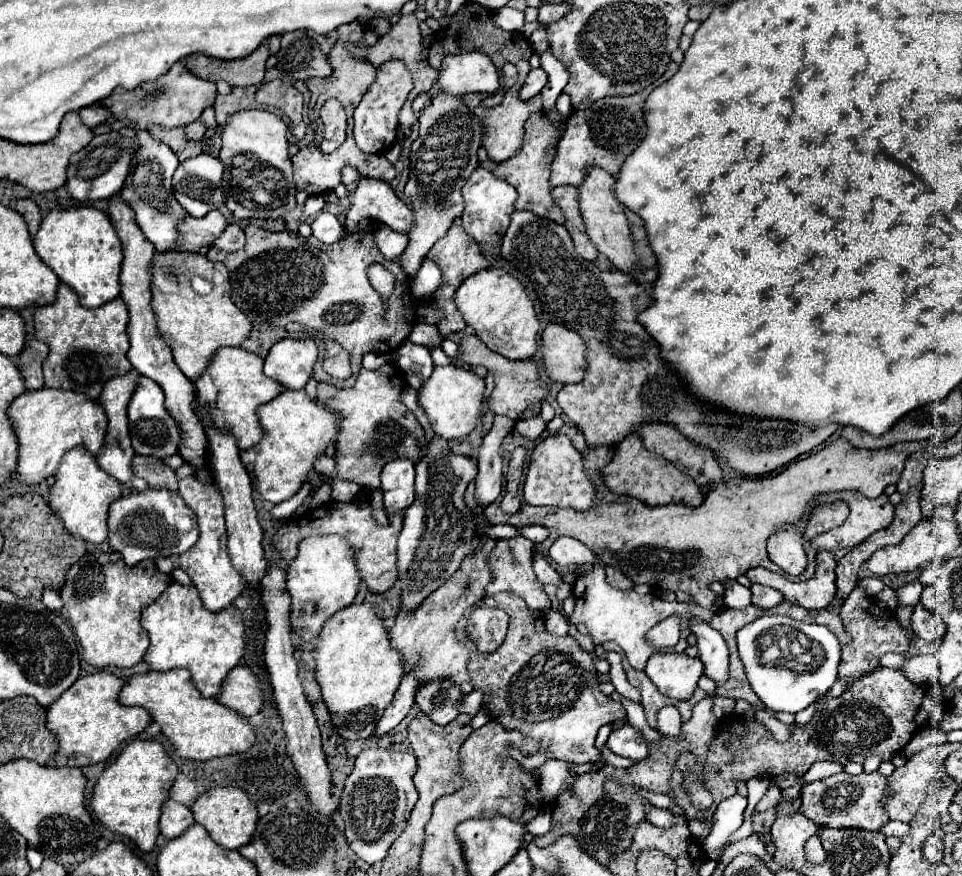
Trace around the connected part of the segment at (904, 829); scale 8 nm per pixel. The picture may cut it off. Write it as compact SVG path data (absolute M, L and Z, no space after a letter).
M888 822L888 824L882 826L880 832L884 836L900 836L900 838L904 838L904 834L908 834L908 830L910 830L910 824L904 824L904 822Z

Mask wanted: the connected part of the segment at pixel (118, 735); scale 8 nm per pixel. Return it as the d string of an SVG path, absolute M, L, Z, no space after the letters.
M100 670L80 676L52 706L48 706L48 728L60 738L56 766L88 766L104 762L124 740L140 734L152 716L136 706L124 706L118 700L124 680Z

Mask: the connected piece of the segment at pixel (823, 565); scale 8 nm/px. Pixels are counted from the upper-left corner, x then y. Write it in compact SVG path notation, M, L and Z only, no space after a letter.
M818 552L816 564L818 566L816 566L814 578L810 578L806 582L790 582L788 578L762 567L752 568L745 575L753 584L764 584L764 586L780 590L786 600L790 600L802 608L822 610L836 596L834 568L838 562L832 552Z

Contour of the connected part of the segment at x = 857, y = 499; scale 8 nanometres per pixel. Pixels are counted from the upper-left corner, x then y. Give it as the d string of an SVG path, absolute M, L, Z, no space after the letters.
M834 492L834 494L824 494L822 496L824 500L842 500L842 502L846 502L848 504L848 508L850 508L850 516L844 520L844 524L840 524L838 528L834 528L834 530L830 530L830 532L824 532L824 534L820 534L820 536L816 536L814 540L812 540L812 546L816 548L816 550L836 550L836 548L854 548L854 546L858 546L860 542L864 542L868 536L872 536L874 532L878 532L878 530L882 530L882 528L888 528L890 524L892 524L892 518L894 518L894 506L890 504L890 500L888 500L888 496L886 494L882 494L882 496L878 496L878 498L866 498L866 496L862 496L860 492Z

